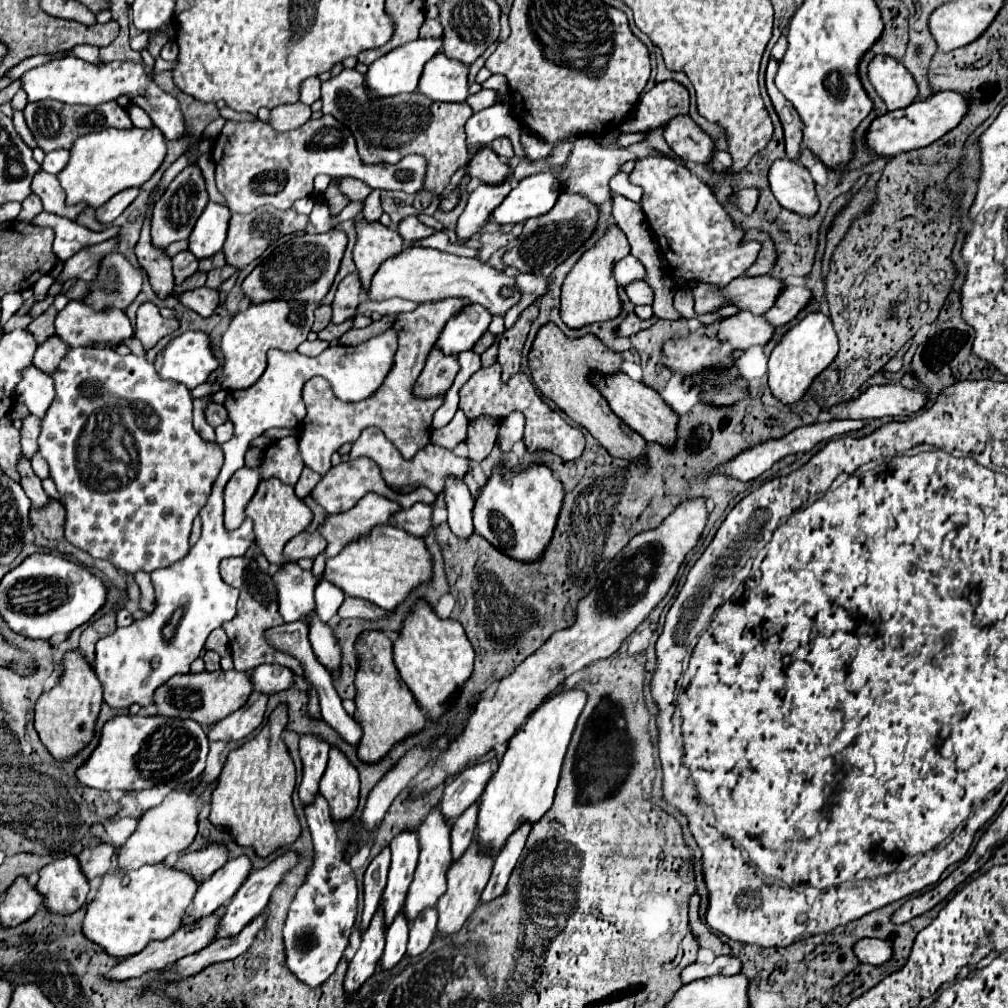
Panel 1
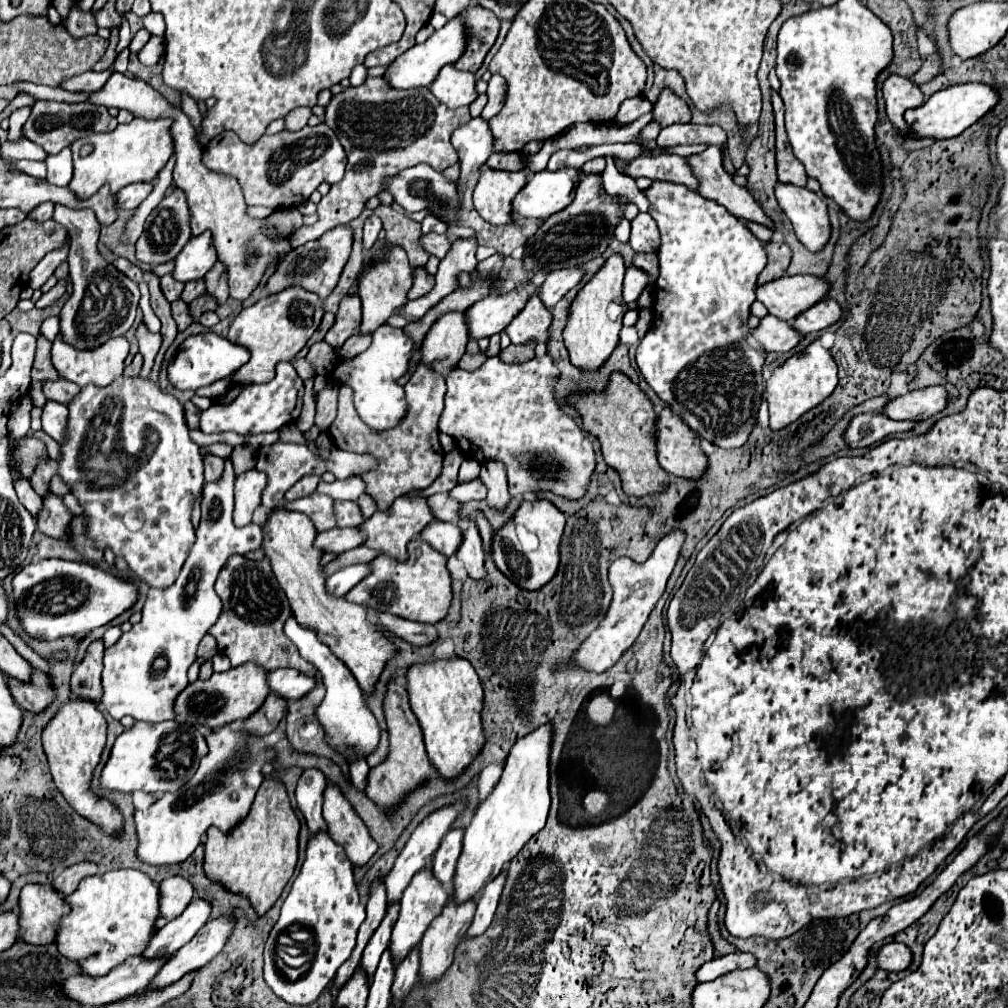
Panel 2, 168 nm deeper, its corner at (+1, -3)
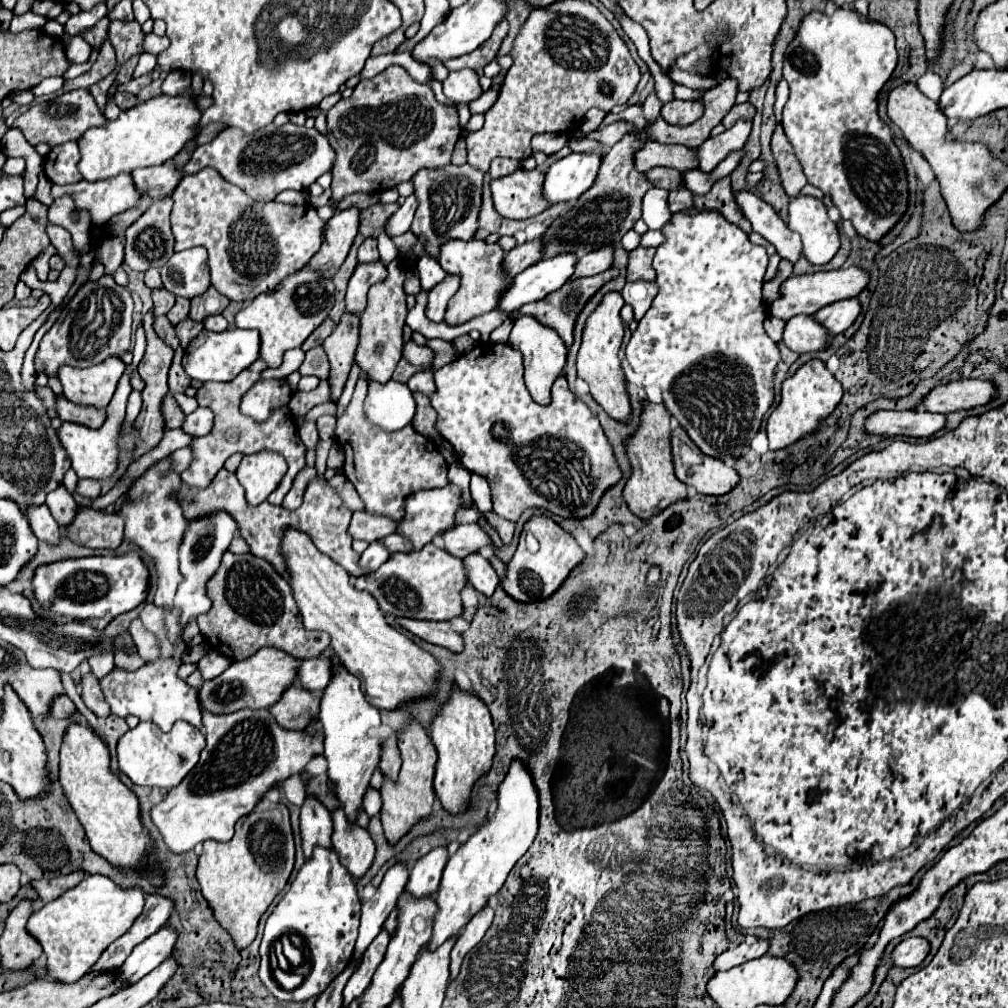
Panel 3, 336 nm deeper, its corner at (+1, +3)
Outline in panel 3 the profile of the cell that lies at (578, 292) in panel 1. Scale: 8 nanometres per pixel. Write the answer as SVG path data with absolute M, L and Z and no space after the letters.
M614 291L614 293L608 293L598 305L598 309L590 315L584 327L582 347L578 351L576 367L578 367L578 377L582 377L590 385L590 395L608 413L608 417L620 423L630 423L632 407L630 407L630 397L626 391L626 377L618 359L618 351L624 337L624 325L620 319L622 305L624 305L622 295Z

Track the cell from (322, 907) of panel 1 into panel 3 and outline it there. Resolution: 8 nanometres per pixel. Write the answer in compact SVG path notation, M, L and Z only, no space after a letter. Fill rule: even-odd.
M314 849L314 857L296 875L290 891L280 899L268 917L260 943L260 979L278 1001L306 1001L318 997L338 977L352 959L360 925L360 899L356 883L342 869L334 849ZM288 937L300 949L302 963L292 967L284 955L280 939Z

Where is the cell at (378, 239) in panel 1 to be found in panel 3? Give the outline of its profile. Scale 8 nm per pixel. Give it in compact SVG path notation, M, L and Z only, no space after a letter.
M392 261L388 267L386 281L372 285L368 293L368 307L360 317L360 343L356 351L356 365L360 367L360 377L366 381L390 381L400 357L402 357L402 327L406 319L406 295L404 295L404 269L400 261Z

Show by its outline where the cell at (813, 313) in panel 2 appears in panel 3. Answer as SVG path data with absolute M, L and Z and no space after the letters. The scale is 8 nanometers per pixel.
M846 299L846 301L836 301L834 305L822 307L814 317L834 335L844 333L860 315L862 305L858 299Z

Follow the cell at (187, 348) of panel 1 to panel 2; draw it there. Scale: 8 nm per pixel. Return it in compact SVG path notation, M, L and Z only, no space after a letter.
M212 331L200 333L200 335L192 335L188 337L182 345L180 351L176 353L174 361L168 365L168 381L170 385L174 385L176 389L200 389L206 385L212 385L218 379L230 377L238 367L242 367L246 361L250 359L248 351L240 345L230 343L226 337L216 335Z

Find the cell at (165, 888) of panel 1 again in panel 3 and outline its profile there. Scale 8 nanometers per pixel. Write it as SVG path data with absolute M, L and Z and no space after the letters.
M88 875L74 889L66 891L62 897L54 899L52 903L46 903L40 911L34 911L34 915L26 923L26 931L42 945L46 953L48 975L62 983L76 983L98 961L102 951L132 927L142 909L144 909L144 893L138 887L120 889L104 875Z

